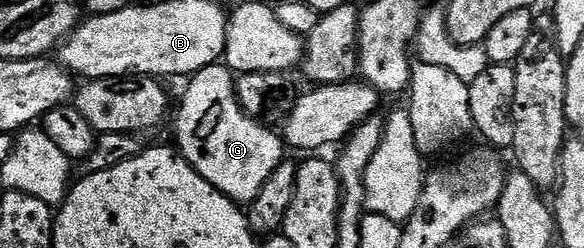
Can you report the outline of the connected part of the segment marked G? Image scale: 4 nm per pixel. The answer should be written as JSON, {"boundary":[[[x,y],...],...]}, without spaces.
{"boundary":[[[216,63],[191,75],[178,112],[179,153],[216,190],[237,204],[250,204],[262,184],[285,159],[286,144],[263,123],[254,121],[238,104],[233,71]]]}

